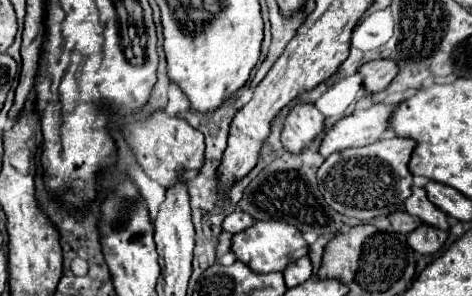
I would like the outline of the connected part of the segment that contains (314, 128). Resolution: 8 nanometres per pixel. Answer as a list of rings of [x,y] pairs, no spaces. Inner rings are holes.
[[[299,104],[287,116],[281,142],[291,154],[301,154],[303,148],[315,140],[323,130],[323,114],[313,104]]]

